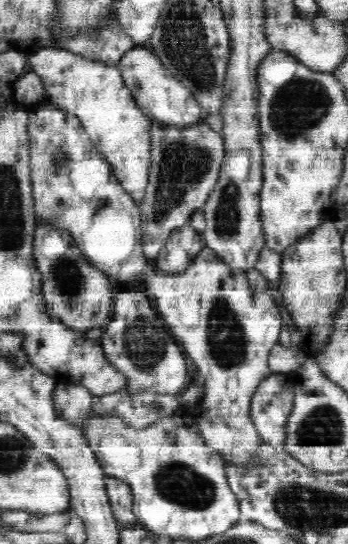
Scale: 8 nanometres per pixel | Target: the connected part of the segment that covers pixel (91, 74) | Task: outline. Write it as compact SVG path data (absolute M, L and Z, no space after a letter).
M44 48L36 51L36 54L27 56L28 66L42 79L45 94L49 97L50 104L67 110L76 115L82 123L83 129L88 133L104 160L112 167L112 174L120 182L124 191L132 197L136 204L140 205L145 200L146 188L149 183L151 165L151 121L146 114L140 110L132 96L131 90L123 81L119 63L116 65L96 62L74 54L68 50Z

